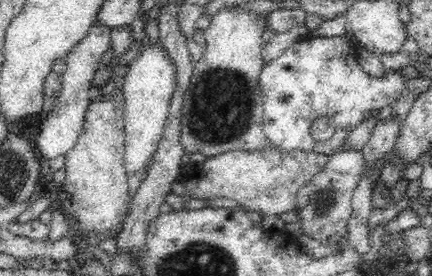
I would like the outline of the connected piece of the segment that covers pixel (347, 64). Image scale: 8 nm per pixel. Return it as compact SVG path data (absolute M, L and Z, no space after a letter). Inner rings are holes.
M343 36L312 37L298 40L260 73L260 89L263 90L263 128L272 145L282 150L314 151L331 154L342 146L351 129L364 116L386 105L396 103L408 85L407 77L398 71L388 71L381 79L370 77L357 63L356 46ZM319 117L333 119L336 126L334 139L316 141L310 134L312 123Z

